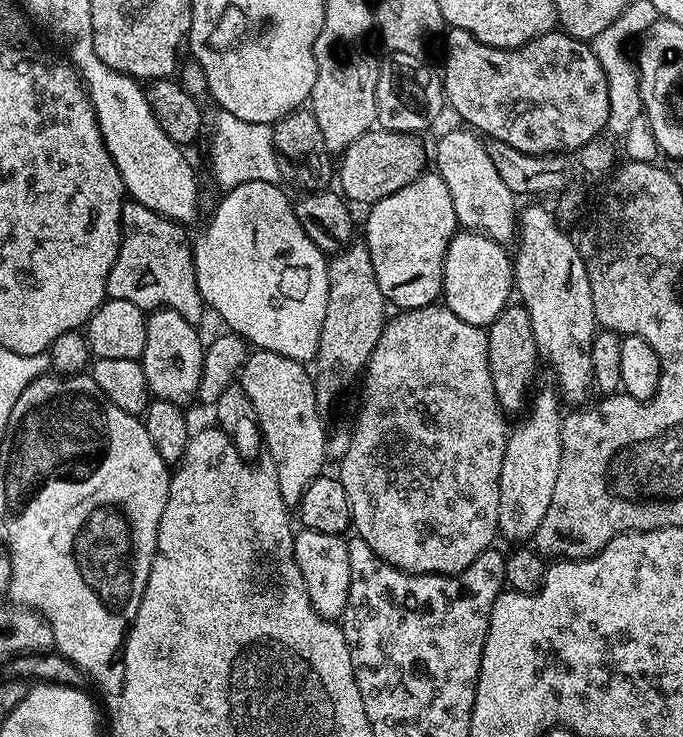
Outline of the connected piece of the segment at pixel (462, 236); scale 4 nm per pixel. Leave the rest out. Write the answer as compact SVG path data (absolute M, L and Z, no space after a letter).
M460 230L448 244L444 259L442 303L462 322L487 329L514 296L514 260L509 249L483 233Z

